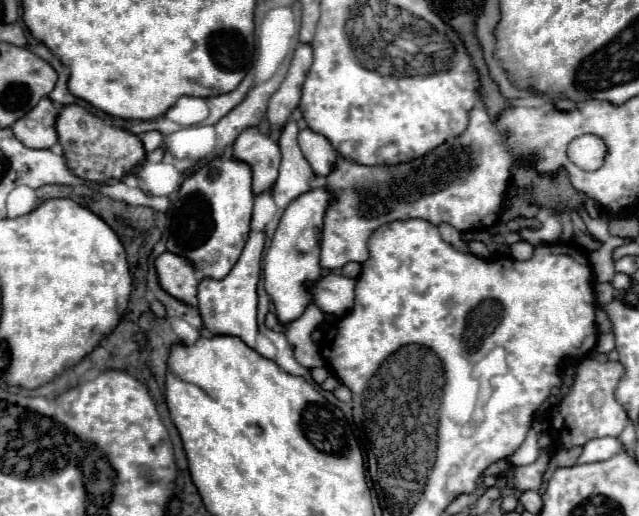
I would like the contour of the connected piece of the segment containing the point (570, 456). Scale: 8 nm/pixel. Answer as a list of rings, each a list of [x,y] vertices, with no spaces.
[[[574,446],[574,448],[560,448],[560,450],[554,452],[552,458],[550,458],[548,474],[554,472],[556,468],[560,468],[560,466],[574,466],[580,454],[582,454],[582,448],[580,448],[580,446]]]

